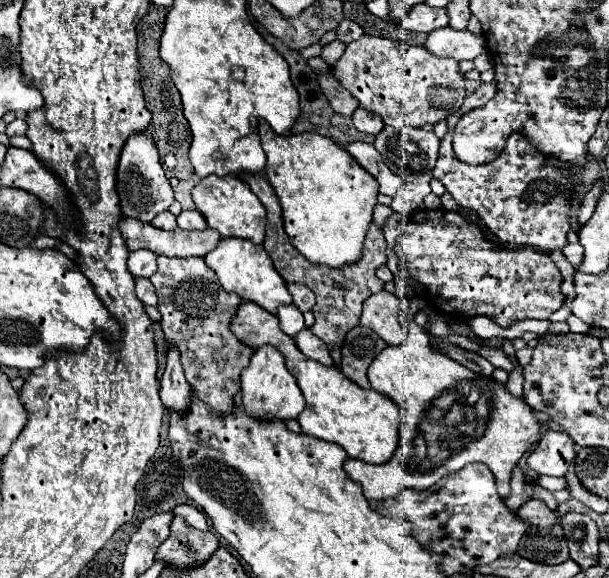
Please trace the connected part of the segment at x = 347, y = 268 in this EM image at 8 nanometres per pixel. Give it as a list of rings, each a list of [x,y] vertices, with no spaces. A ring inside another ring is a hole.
[[[240,173],[240,177],[250,185],[250,189],[258,195],[258,199],[266,207],[266,239],[264,239],[262,247],[270,255],[276,271],[282,275],[284,281],[308,285],[316,295],[316,307],[312,309],[316,323],[310,327],[310,331],[316,337],[320,337],[328,347],[340,347],[346,333],[358,325],[358,317],[362,313],[362,301],[384,289],[384,283],[376,277],[376,267],[386,263],[386,239],[384,239],[380,227],[374,221],[370,223],[370,227],[366,231],[366,239],[364,239],[362,257],[358,261],[344,265],[340,269],[332,269],[328,265],[314,265],[306,257],[300,257],[300,253],[296,253],[296,249],[292,249],[292,243],[288,241],[288,235],[284,233],[284,227],[282,227],[282,209],[280,209],[278,197],[276,197],[272,185],[268,183],[266,175]]]

